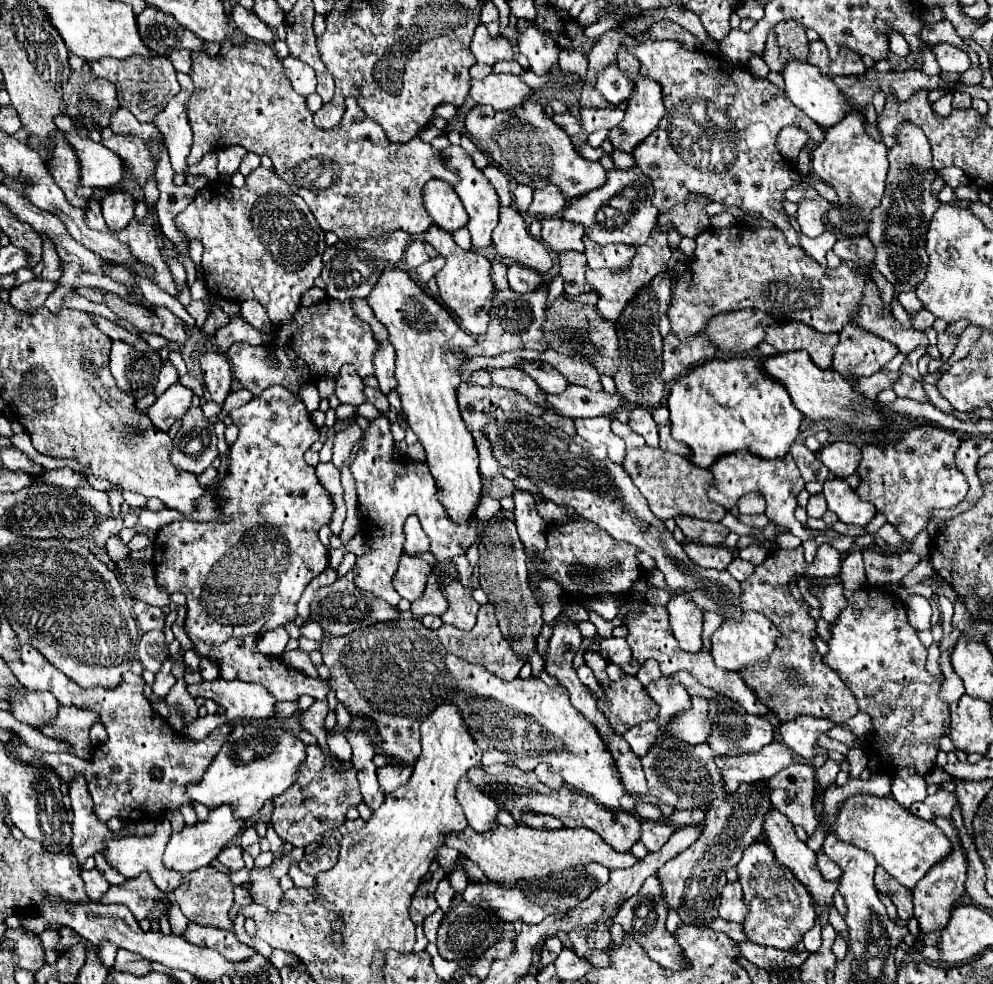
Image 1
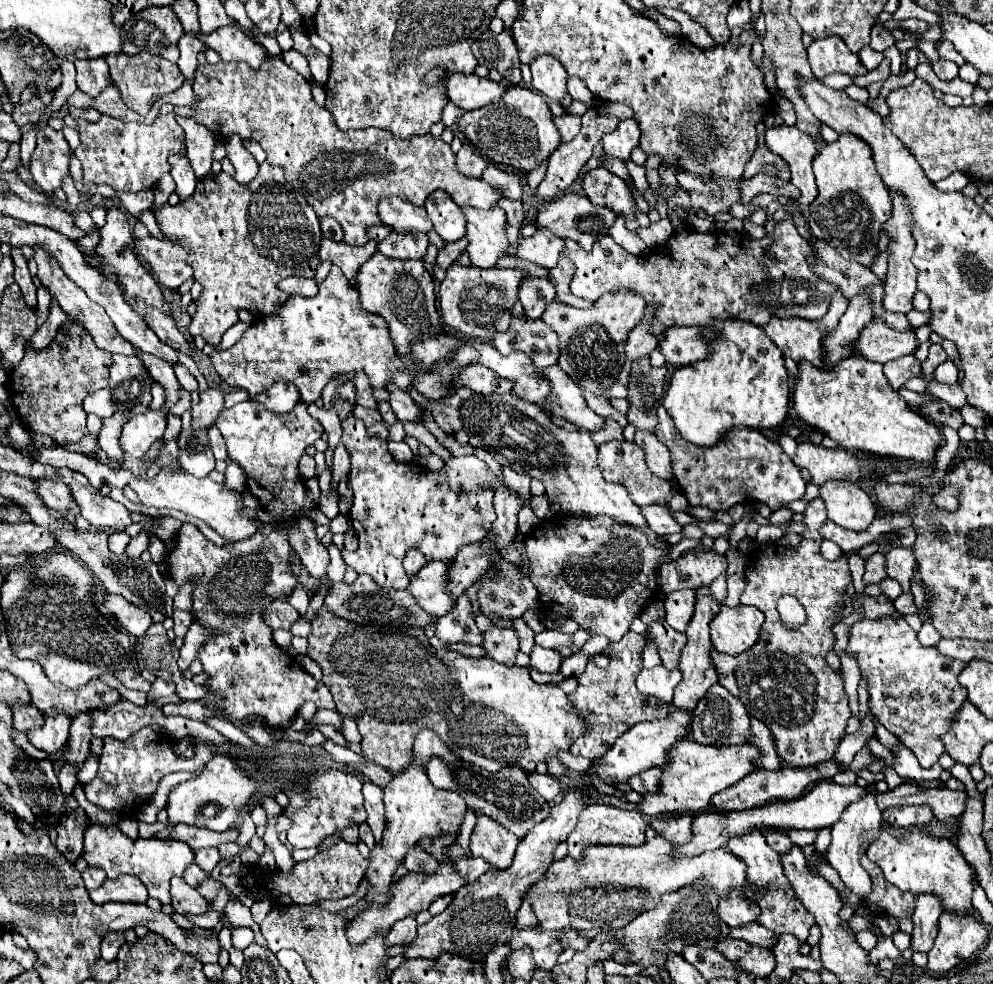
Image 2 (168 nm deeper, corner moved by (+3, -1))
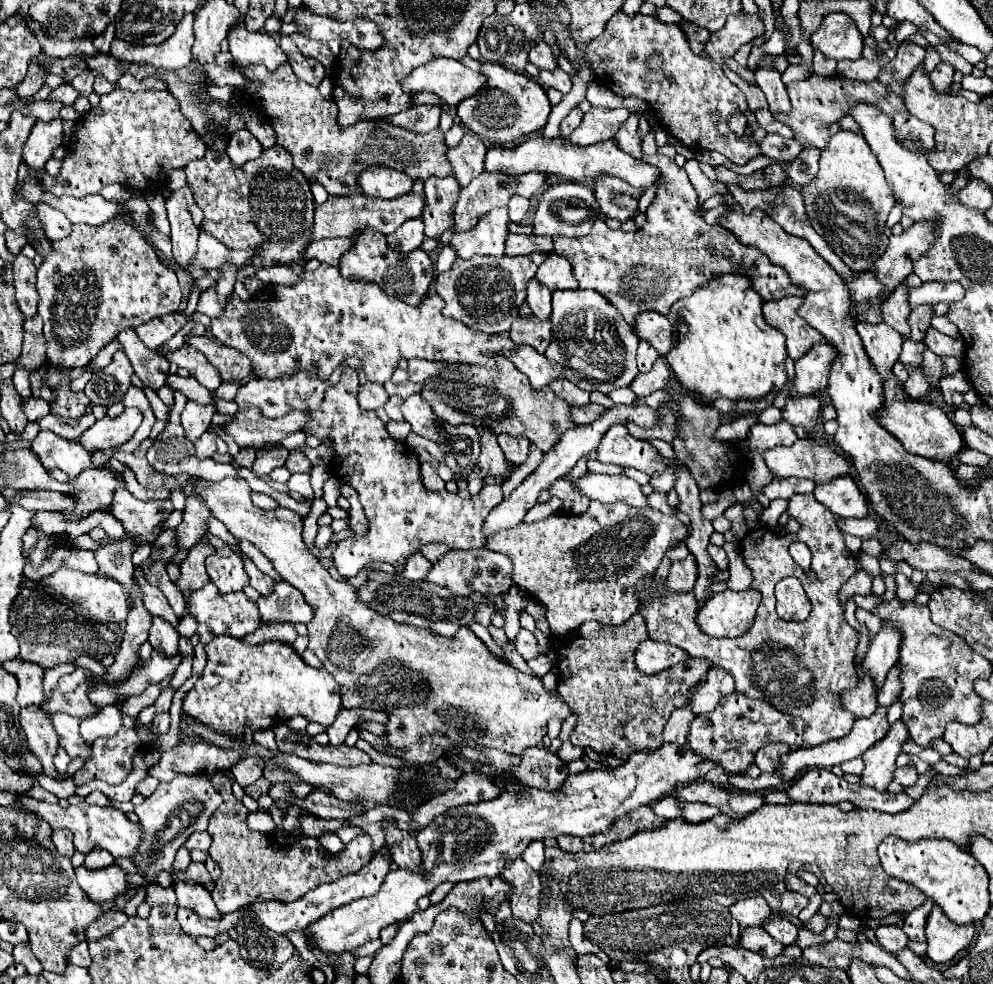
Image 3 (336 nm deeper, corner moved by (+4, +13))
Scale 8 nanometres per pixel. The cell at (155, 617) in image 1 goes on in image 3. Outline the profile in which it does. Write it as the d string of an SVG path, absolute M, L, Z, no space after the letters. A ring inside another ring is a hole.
M58 568L52 576L44 578L44 582L52 586L62 598L76 602L88 620L106 624L106 622L124 622L128 618L128 610L130 610L128 596L122 584L118 584L112 578L106 578L102 574L84 574L80 570L70 570L70 568Z

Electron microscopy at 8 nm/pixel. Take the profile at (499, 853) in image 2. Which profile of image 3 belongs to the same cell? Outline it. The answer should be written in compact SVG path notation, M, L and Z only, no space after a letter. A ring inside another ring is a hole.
M516 858L508 862L508 866L504 866L500 876L512 884L510 894L512 914L528 924L536 924L540 910L540 890L542 890L538 874L530 866L526 866L522 858Z

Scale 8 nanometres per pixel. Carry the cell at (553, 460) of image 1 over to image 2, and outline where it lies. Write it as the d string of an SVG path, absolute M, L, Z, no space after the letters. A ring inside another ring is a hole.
M473 394L461 406L459 414L463 420L463 430L469 434L469 442L475 448L483 448L509 464L515 472L527 472L531 478L541 478L549 500L561 506L561 512L573 516L599 516L607 514L625 524L641 528L649 540L659 536L649 532L639 506L633 504L629 494L621 484L609 484L603 478L603 470L597 464L597 446L587 430L567 432L551 422L537 404L521 402L513 394Z

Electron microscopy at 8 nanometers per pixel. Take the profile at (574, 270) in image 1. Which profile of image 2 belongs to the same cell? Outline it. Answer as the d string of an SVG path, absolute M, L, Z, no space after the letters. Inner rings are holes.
M561 256L559 262L557 262L557 266L549 270L549 280L553 282L553 286L557 290L555 300L557 302L563 302L563 304L569 304L569 306L577 306L577 308L589 308L593 302L573 296L573 292L569 288L573 274L575 274L573 262L569 258L565 258L565 256Z

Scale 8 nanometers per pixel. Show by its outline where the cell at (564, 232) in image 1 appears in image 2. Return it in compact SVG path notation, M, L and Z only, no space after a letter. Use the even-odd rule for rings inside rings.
M537 230L533 238L523 238L517 246L517 258L529 260L543 268L553 268L559 260L559 252L563 248L563 240L553 236L551 232Z

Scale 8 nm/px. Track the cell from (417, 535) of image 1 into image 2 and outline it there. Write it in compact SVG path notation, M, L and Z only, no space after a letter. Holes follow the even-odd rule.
M409 550L407 556L405 556L405 560L403 560L403 568L405 568L405 572L407 572L409 576L415 576L425 564L427 564L427 560L425 560L425 558L421 556L421 552L417 552L417 550Z

